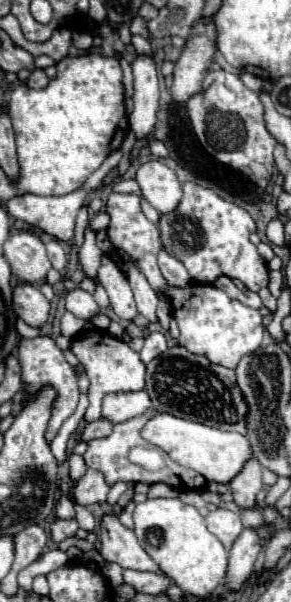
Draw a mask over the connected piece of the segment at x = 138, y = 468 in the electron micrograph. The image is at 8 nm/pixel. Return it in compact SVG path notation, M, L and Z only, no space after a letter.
M151 407L151 409L147 409L143 415L139 415L139 417L133 417L133 419L129 419L129 421L117 423L117 425L113 427L113 433L111 433L109 437L89 441L89 447L87 447L85 455L83 455L87 467L101 471L101 473L105 475L105 481L107 481L109 485L115 485L117 481L129 483L129 489L127 489L127 491L119 497L119 501L117 501L119 507L125 507L125 505L133 499L133 493L135 493L135 491L133 491L133 485L135 485L135 483L145 483L145 485L165 483L165 485L169 485L169 487L173 487L173 489L177 489L177 491L191 491L191 489L197 489L199 485L201 485L201 487L207 485L207 479L205 479L205 477L199 479L199 475L197 475L195 471L185 469L185 467L181 467L181 465L173 463L171 459L167 459L167 465L165 465L164 460L167 456L162 456L163 453L160 448L151 443L147 443L147 441L139 435L139 431L135 431L135 429L143 429L143 425L145 425L151 417L155 417L155 415L157 415L157 409Z

